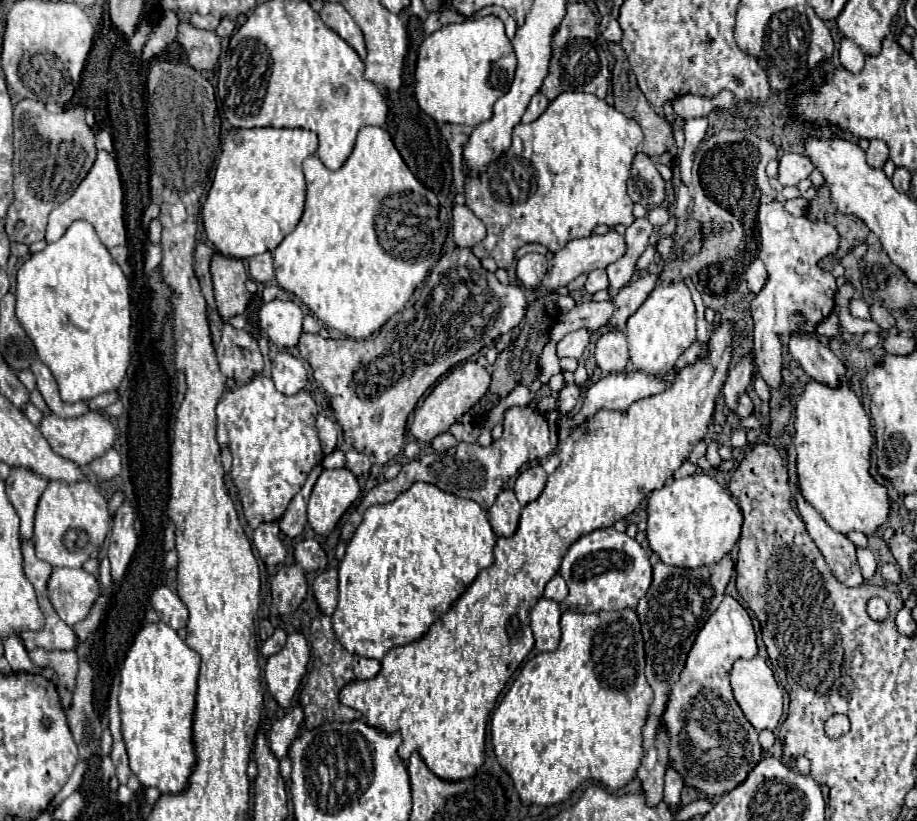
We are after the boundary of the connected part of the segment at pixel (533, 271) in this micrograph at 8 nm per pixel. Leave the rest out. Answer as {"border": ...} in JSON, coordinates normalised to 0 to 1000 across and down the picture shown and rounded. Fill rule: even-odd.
{"border":[[[575,308],[564,318],[564,337],[573,352],[583,352],[597,333],[597,313],[590,308]]]}

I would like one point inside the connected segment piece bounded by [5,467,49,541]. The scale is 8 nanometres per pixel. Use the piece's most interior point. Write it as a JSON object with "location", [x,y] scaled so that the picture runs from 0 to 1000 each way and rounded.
{"location":[25,596]}

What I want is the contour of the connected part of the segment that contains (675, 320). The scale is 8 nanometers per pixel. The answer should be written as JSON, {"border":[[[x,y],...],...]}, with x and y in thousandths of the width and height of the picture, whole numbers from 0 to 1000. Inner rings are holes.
{"border":[[[747,345],[716,347],[706,367],[684,391],[684,413],[690,447],[703,454],[724,456],[738,435],[758,415],[758,371]]]}

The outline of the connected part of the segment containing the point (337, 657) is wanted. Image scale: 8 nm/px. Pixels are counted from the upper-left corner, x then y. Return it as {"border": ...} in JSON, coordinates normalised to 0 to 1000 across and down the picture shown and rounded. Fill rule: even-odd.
{"border":[[[350,747],[339,759],[339,788],[341,788],[341,815],[335,825],[333,837],[326,844],[326,856],[330,859],[330,866],[333,866],[333,883],[341,888],[341,886],[348,886],[352,881],[363,881],[363,878],[396,876],[396,871],[389,864],[376,861],[370,854],[370,842],[383,829],[407,827],[413,820],[415,808],[411,803],[391,800],[374,790],[374,786],[368,781],[365,769],[361,764],[361,752],[357,752],[354,747]]]}

